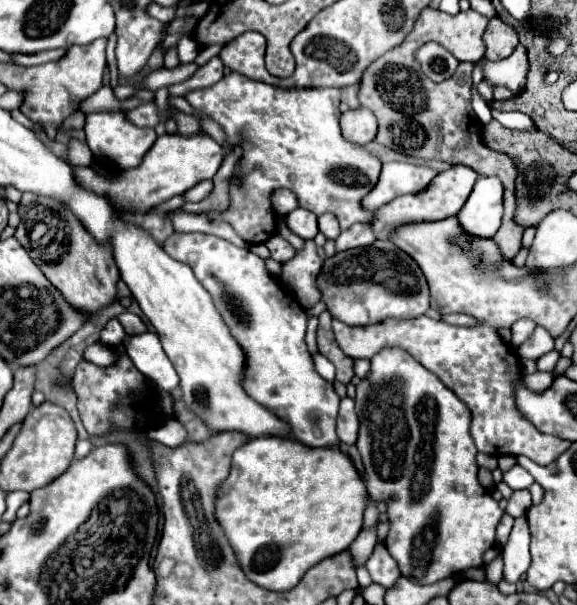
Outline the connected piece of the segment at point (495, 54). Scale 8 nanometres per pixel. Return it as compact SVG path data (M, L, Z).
M492 18L484 32L484 42L486 42L486 58L496 62L508 58L510 52L514 52L514 48L518 46L518 34L512 26L502 22L500 18Z

